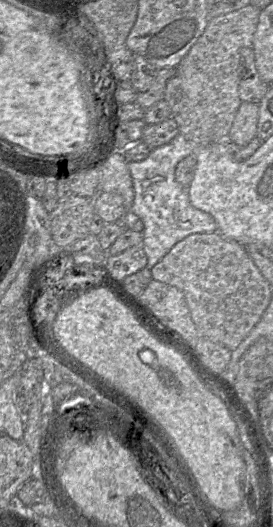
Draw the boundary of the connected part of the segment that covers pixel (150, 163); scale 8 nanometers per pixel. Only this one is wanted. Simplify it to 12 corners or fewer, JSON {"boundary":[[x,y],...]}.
{"boundary":[[179,133],[128,162],[131,215],[151,270],[179,241],[217,231],[175,168],[197,146]]}

